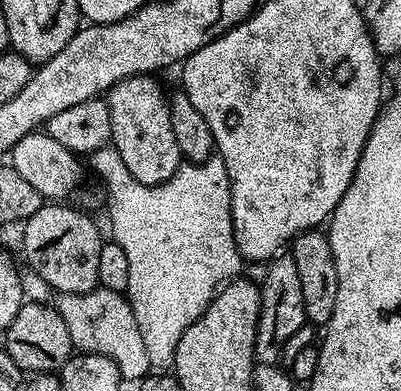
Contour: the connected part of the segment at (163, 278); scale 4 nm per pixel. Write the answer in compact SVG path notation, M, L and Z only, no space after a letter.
M105 144L99 149L90 152L89 161L95 172L99 173L103 179L103 191L105 194L105 209L109 211L109 231L112 242L119 245L119 249L123 249L123 253L127 256L128 276L127 276L127 298L131 309L135 313L135 325L139 325L139 337L143 337L143 349L148 366L153 369L169 369L172 368L175 361L175 349L179 345L179 337L183 337L183 333L189 326L198 319L203 312L211 305L211 301L217 296L217 292L221 290L223 284L229 280L236 278L242 271L243 260L235 245L235 233L233 222L231 221L231 191L229 170L226 163L222 161L218 155L209 156L202 163L182 162L177 167L175 173L167 180L160 182L159 185L143 185L142 182L135 181L127 170L127 165L123 164L123 159L119 155L112 144Z

